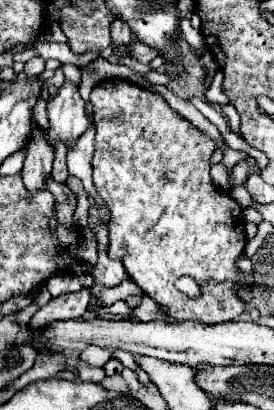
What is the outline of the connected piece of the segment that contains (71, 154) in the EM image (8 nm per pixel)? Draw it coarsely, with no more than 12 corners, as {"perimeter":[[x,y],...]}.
{"perimeter":[[94,126],[68,150],[68,174],[80,178],[97,205],[104,200],[92,184]]}

